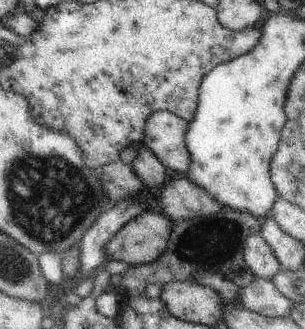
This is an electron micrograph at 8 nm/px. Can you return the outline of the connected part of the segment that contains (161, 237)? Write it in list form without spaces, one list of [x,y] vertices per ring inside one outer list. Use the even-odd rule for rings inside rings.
[[[143,212],[107,242],[104,262],[119,260],[130,267],[152,263],[163,254],[174,225],[165,214]]]

